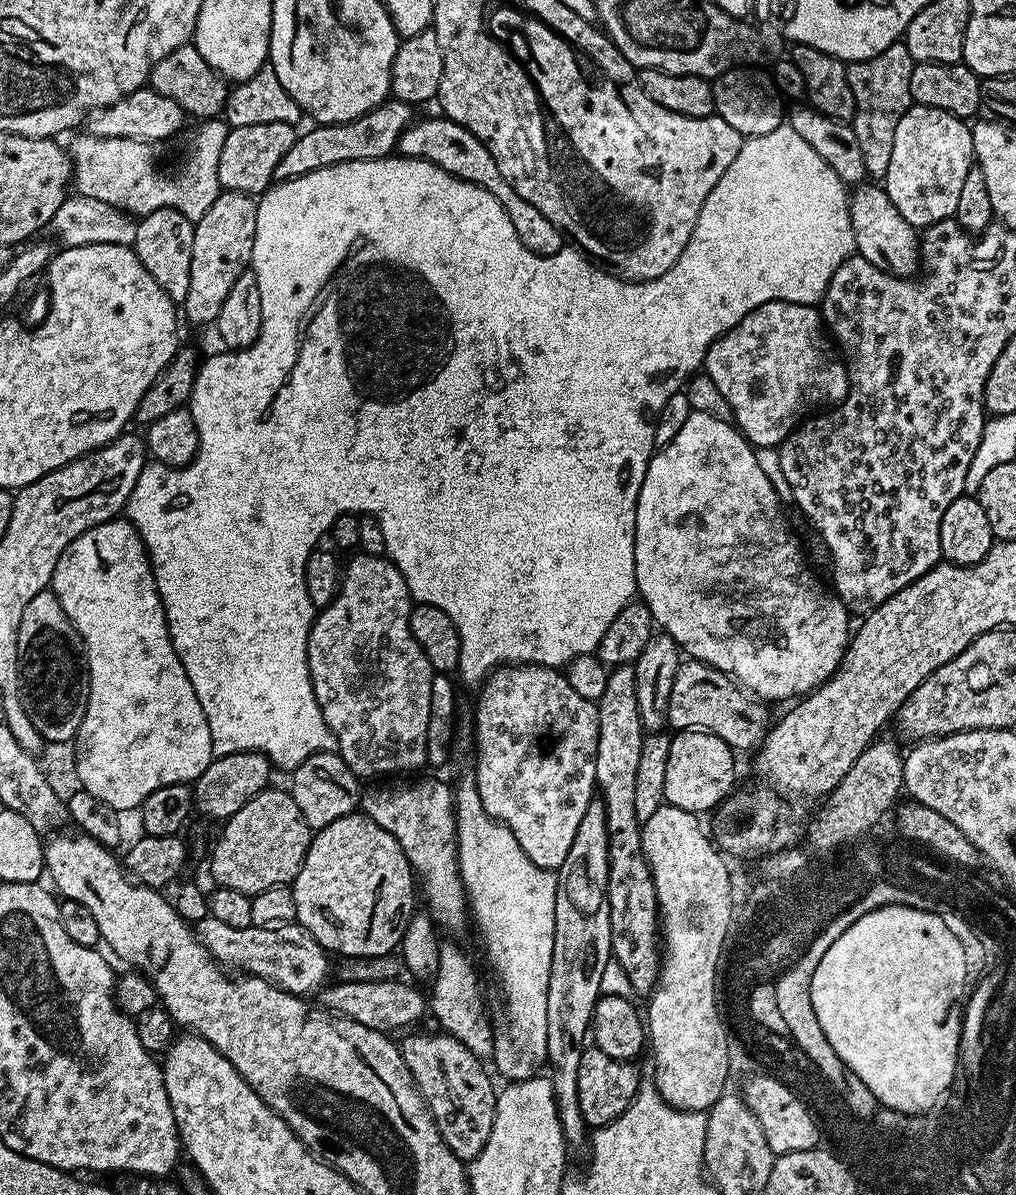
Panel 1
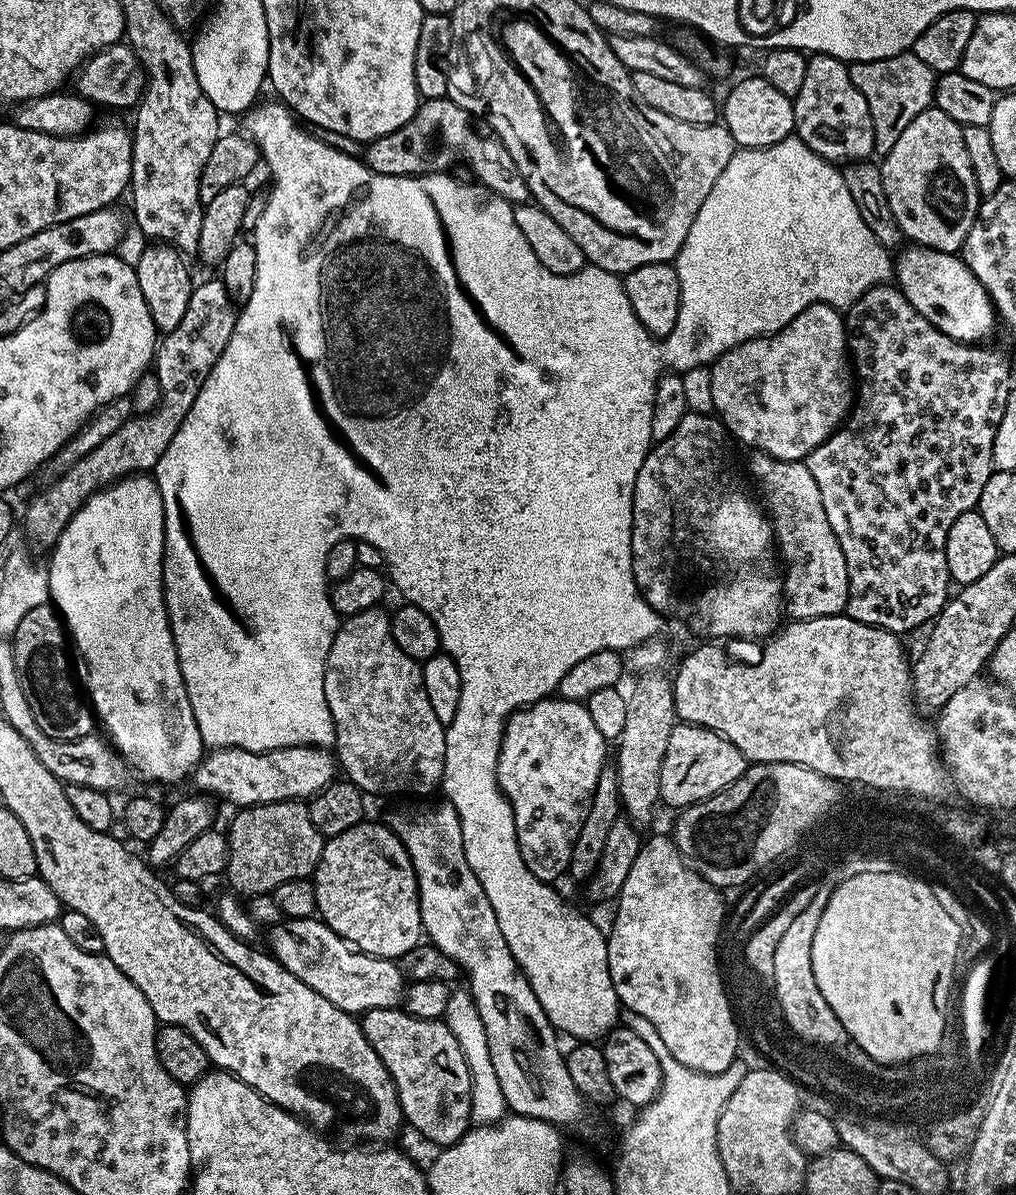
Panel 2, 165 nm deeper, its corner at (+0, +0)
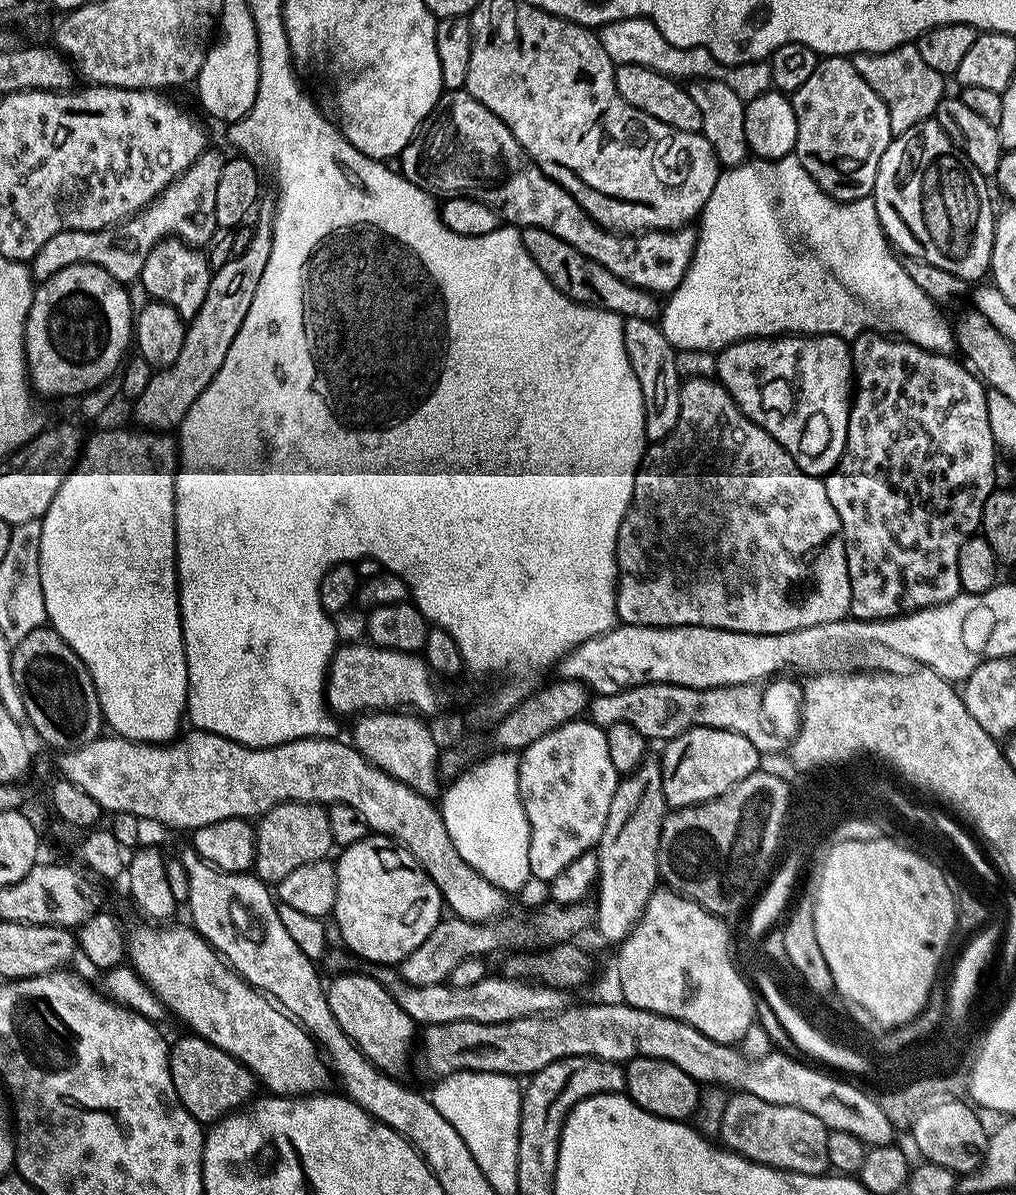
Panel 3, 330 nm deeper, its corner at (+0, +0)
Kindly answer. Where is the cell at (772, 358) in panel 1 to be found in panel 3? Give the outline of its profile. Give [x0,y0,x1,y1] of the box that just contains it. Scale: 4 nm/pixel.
[715,334,854,478]

